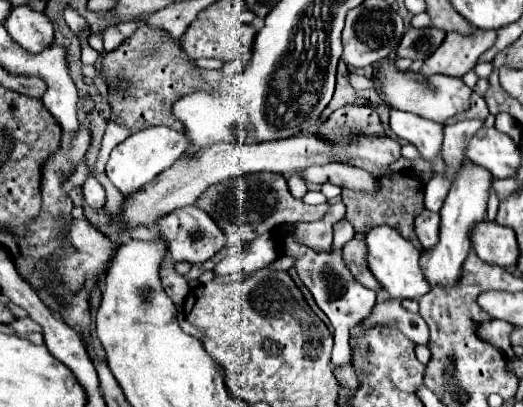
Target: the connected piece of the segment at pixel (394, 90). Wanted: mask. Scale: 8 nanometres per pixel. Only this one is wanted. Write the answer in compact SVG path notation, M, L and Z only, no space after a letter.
M386 64L380 68L378 80L380 80L382 92L392 108L418 114L432 122L444 124L448 118L458 116L470 108L472 90L460 78L450 78L450 76L442 76L442 74L424 78L416 72L400 72L400 70L396 70L394 64Z

